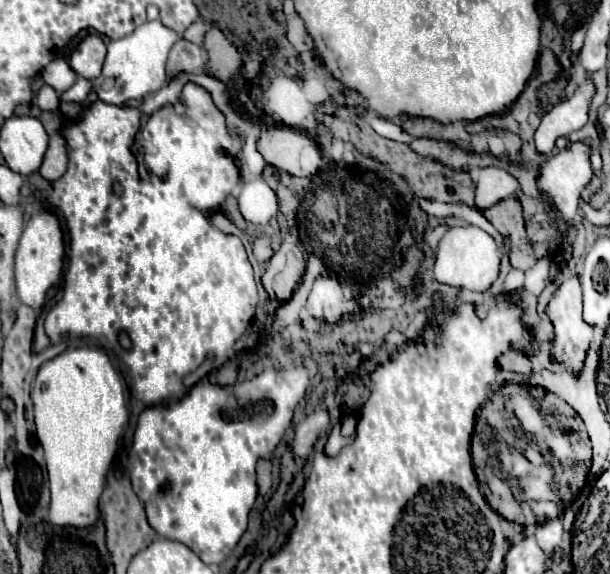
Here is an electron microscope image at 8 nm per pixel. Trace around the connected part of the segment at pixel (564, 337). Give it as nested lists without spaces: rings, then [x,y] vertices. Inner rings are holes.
[[[570,278],[560,286],[556,298],[548,306],[548,316],[550,316],[550,320],[554,324],[554,332],[556,332],[554,360],[568,366],[572,372],[578,372],[584,364],[584,356],[586,356],[586,350],[590,348],[590,340],[592,340],[594,332],[582,320],[582,294],[580,294],[580,284],[576,278]]]

